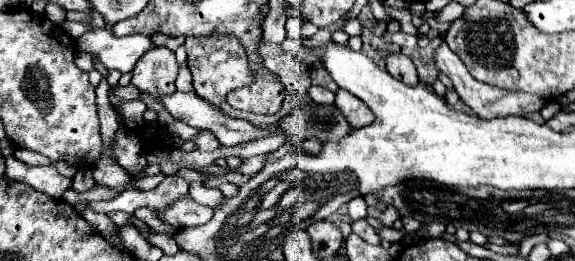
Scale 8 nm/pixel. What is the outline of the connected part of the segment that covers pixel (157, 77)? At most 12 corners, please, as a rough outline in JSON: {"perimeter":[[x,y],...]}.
{"perimeter":[[153,47],[133,69],[143,93],[175,93],[177,61],[167,47]]}

